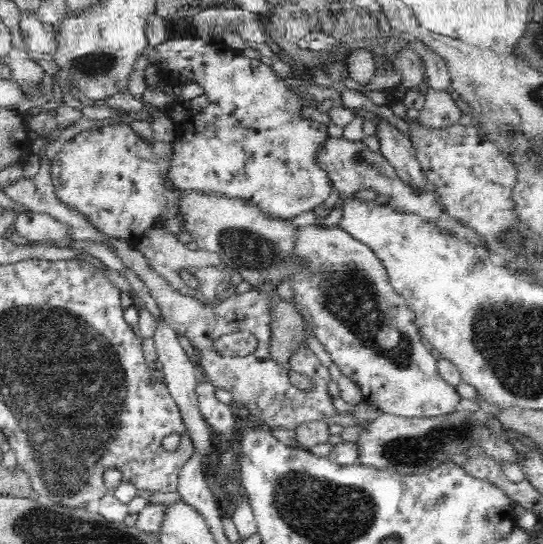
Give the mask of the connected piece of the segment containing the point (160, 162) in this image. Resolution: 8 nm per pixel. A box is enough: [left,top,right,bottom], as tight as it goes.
[50,123,181,242]

